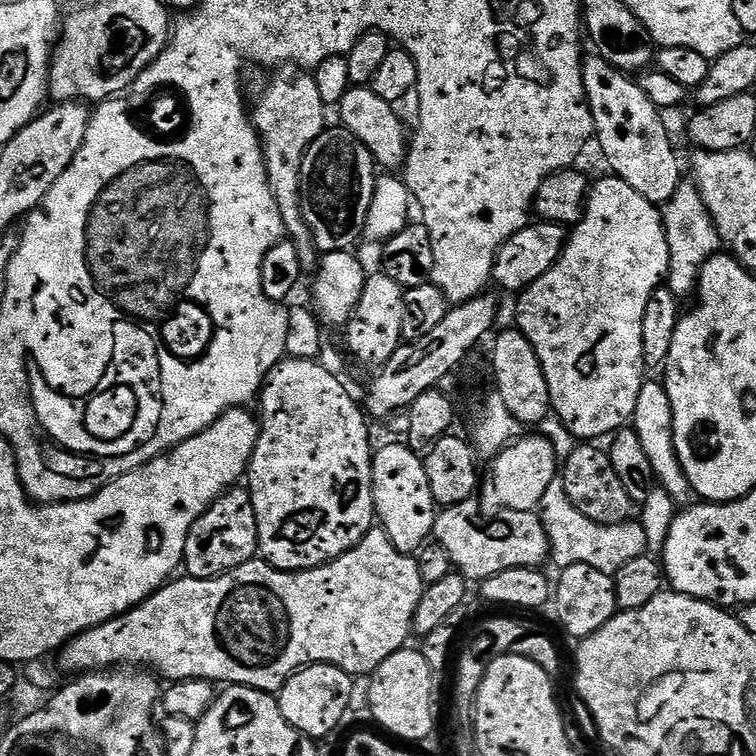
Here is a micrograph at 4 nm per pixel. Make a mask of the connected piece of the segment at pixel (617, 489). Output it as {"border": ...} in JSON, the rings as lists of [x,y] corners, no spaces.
{"border":[[[584,442],[579,446],[573,447],[572,451],[567,455],[568,465],[566,463],[562,468],[562,483],[571,502],[582,515],[590,518],[594,522],[605,526],[624,526],[629,523],[628,515],[634,512],[634,505],[630,494],[626,494],[626,486],[622,486],[622,482],[618,479],[618,473],[615,472],[612,465],[612,457],[607,451],[604,452],[592,442]]]}

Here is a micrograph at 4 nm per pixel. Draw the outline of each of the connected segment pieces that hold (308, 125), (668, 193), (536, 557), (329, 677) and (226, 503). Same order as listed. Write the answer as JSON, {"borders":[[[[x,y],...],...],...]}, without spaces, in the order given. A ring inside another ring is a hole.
{"borders":[[[[300,74],[296,78],[272,81],[252,105],[253,127],[259,133],[267,162],[268,181],[283,216],[285,233],[298,250],[298,258],[305,275],[315,275],[319,269],[320,251],[314,242],[313,231],[304,216],[301,202],[301,168],[308,148],[326,130],[327,105],[318,91],[315,77]]],[[[589,55],[583,61],[584,89],[594,118],[594,140],[600,143],[608,159],[611,175],[622,178],[626,186],[634,186],[642,198],[650,203],[663,206],[674,198],[682,183],[680,160],[668,133],[665,113],[646,95],[639,83],[629,73],[615,68],[601,56]]],[[[476,498],[447,505],[436,517],[434,540],[450,554],[459,575],[472,582],[483,582],[502,570],[534,568],[543,565],[543,560],[550,556],[548,532],[535,511],[508,510],[493,517],[485,516]]],[[[309,664],[306,668],[299,668],[285,682],[284,689],[278,693],[282,718],[286,718],[286,722],[290,722],[290,726],[298,729],[303,736],[313,738],[328,736],[343,722],[344,715],[352,704],[352,684],[354,684],[353,677],[333,664]]],[[[237,486],[228,489],[223,496],[211,504],[194,522],[186,538],[183,567],[188,567],[187,575],[193,580],[213,580],[215,576],[224,576],[230,570],[242,566],[257,555],[260,546],[258,526],[254,514],[252,494],[247,487]]]]}

